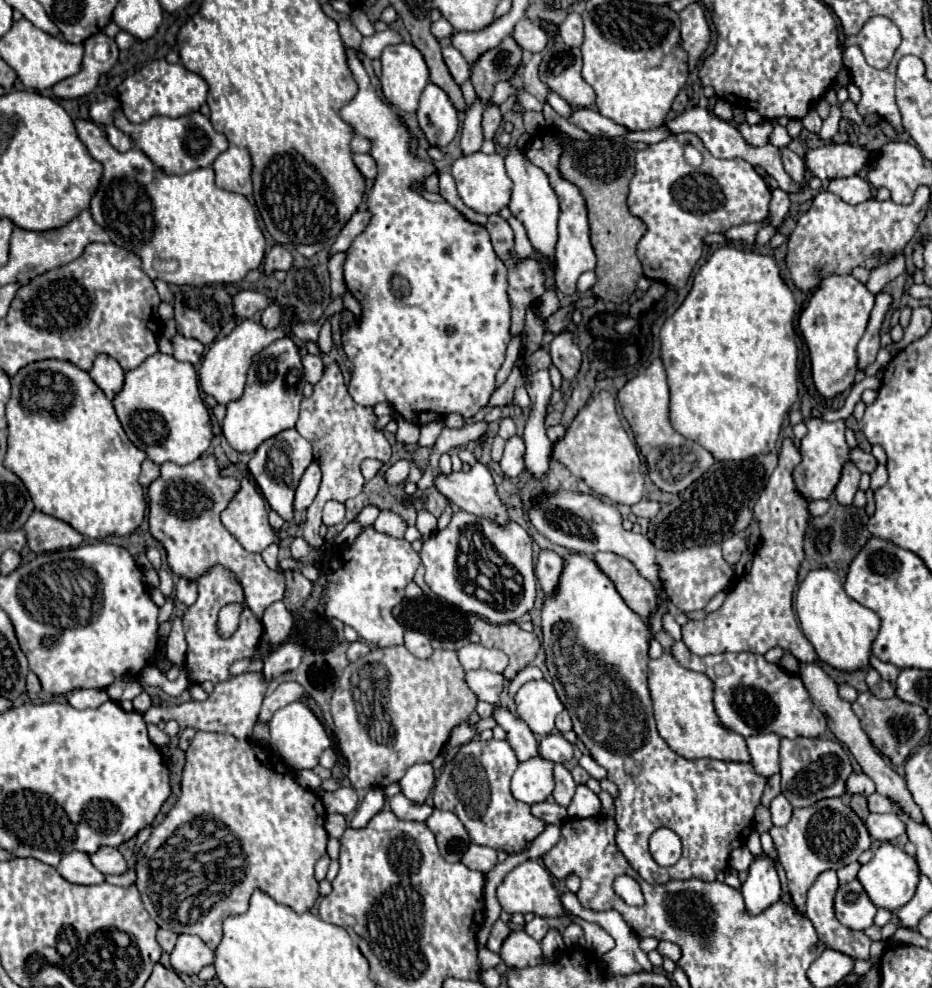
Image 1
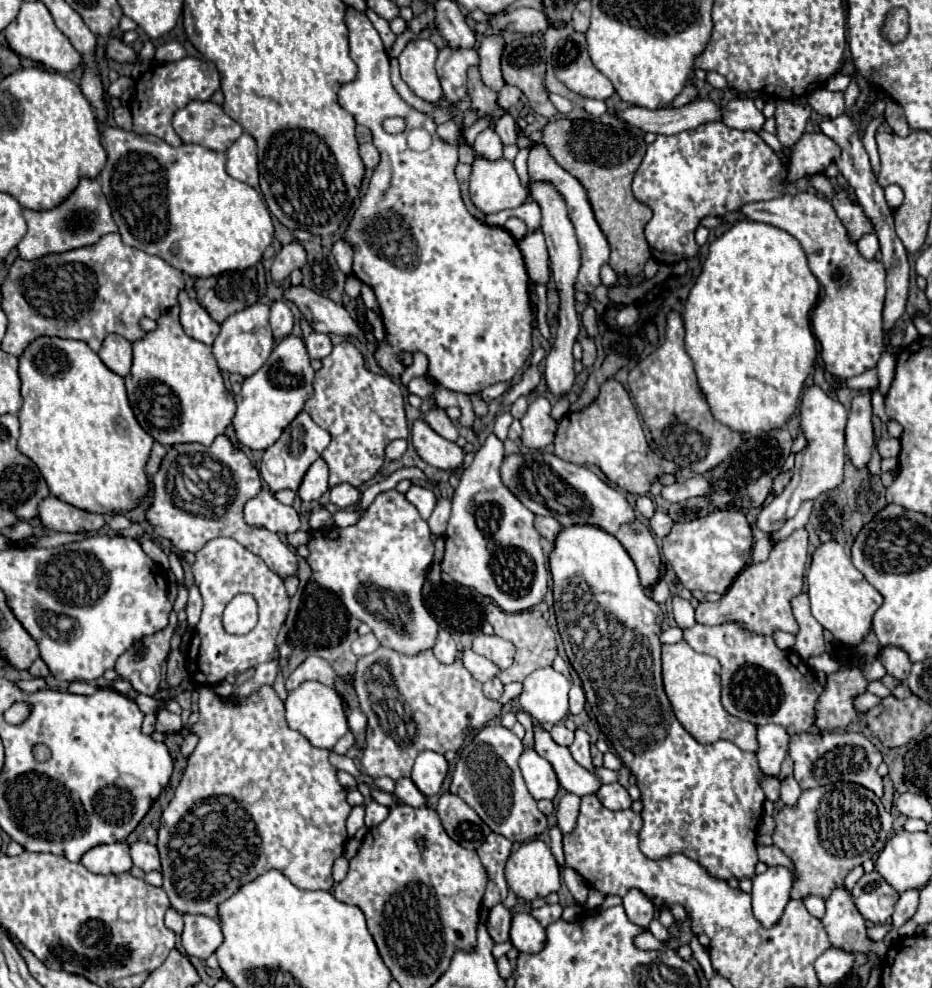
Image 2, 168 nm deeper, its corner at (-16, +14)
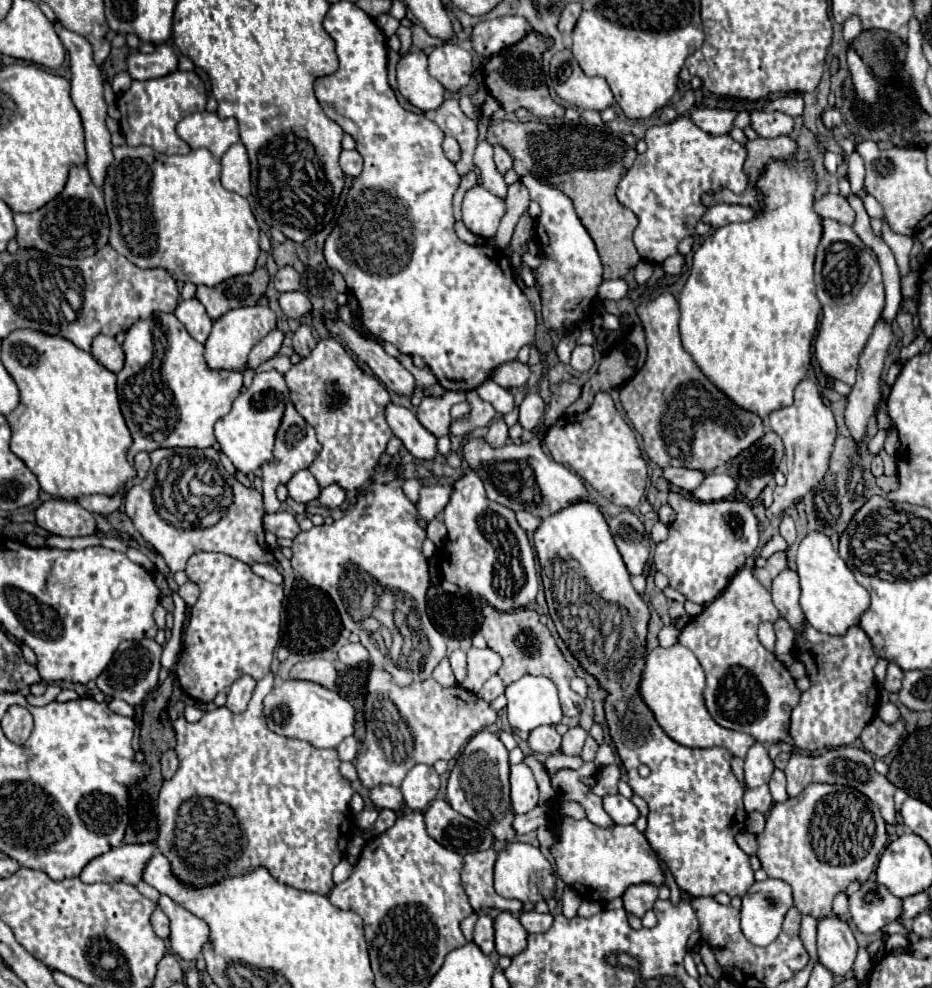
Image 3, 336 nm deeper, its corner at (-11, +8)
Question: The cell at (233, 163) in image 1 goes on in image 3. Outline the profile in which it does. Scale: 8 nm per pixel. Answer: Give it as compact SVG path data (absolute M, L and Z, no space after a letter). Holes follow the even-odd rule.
M241 142L233 144L221 158L221 184L227 190L233 190L241 196L251 194L251 180L249 180L249 158L247 150Z

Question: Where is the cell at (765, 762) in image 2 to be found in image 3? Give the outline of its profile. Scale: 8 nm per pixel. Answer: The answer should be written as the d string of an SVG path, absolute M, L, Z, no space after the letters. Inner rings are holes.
M757 742L751 746L745 758L745 788L759 788L769 782L771 772L775 770L767 750Z

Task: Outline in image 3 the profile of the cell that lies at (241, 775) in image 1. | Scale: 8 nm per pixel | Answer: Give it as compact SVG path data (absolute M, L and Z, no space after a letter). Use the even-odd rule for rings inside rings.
M267 674L261 682L257 682L257 688L253 692L253 698L249 702L249 708L241 714L231 714L227 708L215 708L213 712L207 712L199 722L191 724L187 722L183 716L179 716L173 722L175 728L175 736L177 736L177 758L179 758L179 768L175 772L175 776L167 782L163 782L161 794L159 794L159 850L163 852L163 856L167 856L171 860L171 868L175 872L175 876L179 876L179 880L187 882L187 884L195 884L197 888L201 888L203 884L213 884L215 880L223 880L223 876L237 876L239 872L249 872L257 866L265 866L271 876L275 876L275 880L289 884L297 890L305 890L305 892L315 892L315 894L329 894L329 890L335 886L331 872L333 868L341 862L341 858L345 856L347 850L347 842L351 838L351 826L349 820L354 816L349 814L349 800L353 796L353 788L349 786L349 780L341 776L339 772L339 756L337 750L323 750L323 748L315 748L309 742L303 740L293 740L293 738L283 738L283 736L275 736L269 728L267 722L263 720L263 698L267 696L267 692L271 692L275 684L275 674Z

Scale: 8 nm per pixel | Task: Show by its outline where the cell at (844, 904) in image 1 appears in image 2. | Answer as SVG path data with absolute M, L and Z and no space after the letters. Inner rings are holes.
M874 870L870 874L864 874L856 882L852 890L852 898L856 908L866 920L884 924L894 912L898 892Z

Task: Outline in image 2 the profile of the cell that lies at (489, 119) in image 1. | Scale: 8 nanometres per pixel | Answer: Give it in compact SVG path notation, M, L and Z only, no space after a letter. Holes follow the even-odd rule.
M506 112L496 120L496 132L502 138L502 144L514 144L518 140L516 120Z

